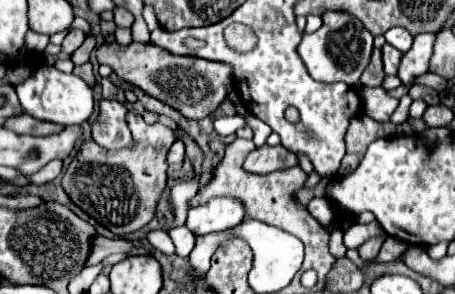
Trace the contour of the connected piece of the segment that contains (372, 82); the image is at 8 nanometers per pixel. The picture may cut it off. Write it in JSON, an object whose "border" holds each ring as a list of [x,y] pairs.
{"border":[[[373,49],[371,61],[369,61],[367,69],[361,75],[361,85],[365,85],[365,87],[379,87],[383,77],[385,77],[385,73],[383,73],[383,65],[381,65],[381,49]]]}

